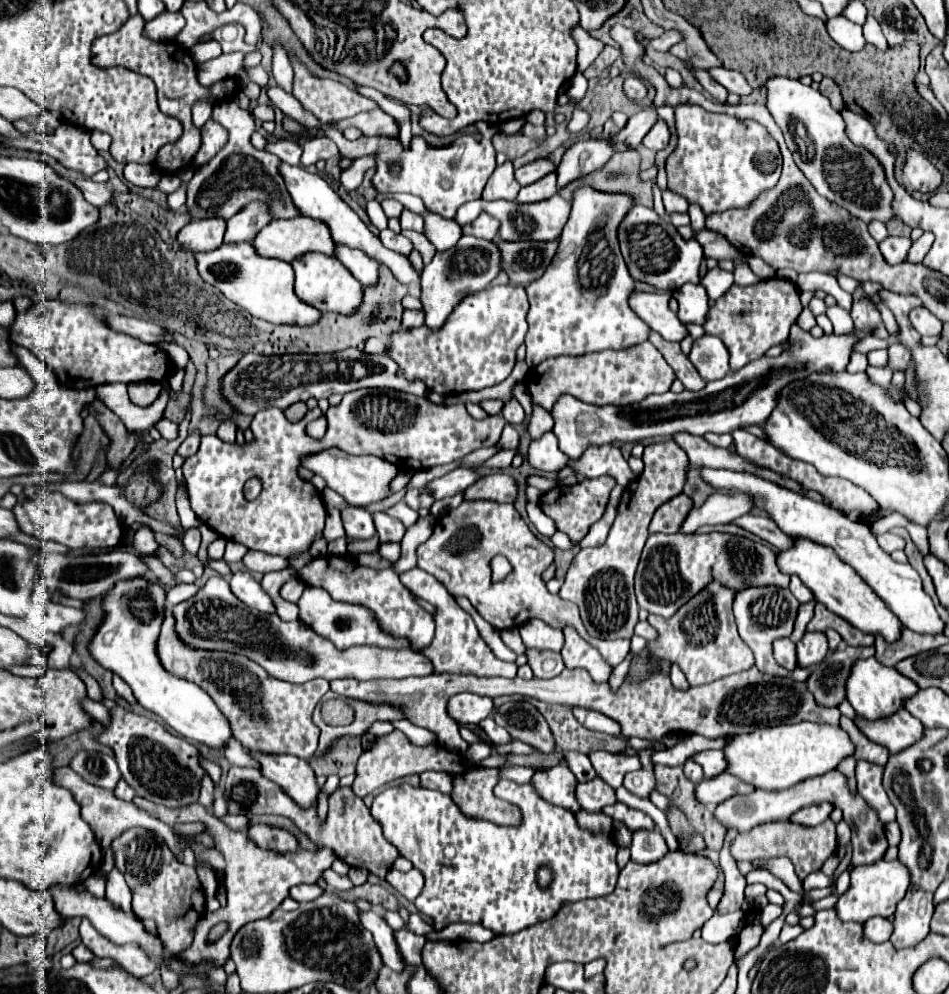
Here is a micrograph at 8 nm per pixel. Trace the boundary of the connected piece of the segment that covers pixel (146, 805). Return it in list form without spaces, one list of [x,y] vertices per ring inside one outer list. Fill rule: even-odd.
[[[136,796],[134,802],[142,810],[148,810],[152,816],[162,818],[162,822],[202,822],[206,826],[206,834],[212,836],[212,840],[214,840],[214,850],[218,850],[226,858],[226,896],[228,896],[228,904],[226,904],[226,908],[220,908],[216,912],[206,912],[204,918],[200,918],[200,922],[196,926],[196,936],[194,936],[192,946],[188,950],[180,952],[180,958],[186,960],[188,964],[196,964],[200,960],[214,960],[216,964],[224,964],[224,960],[230,956],[230,952],[228,952],[230,942],[232,942],[232,938],[234,938],[234,934],[240,926],[244,926],[246,922],[270,916],[272,910],[278,908],[278,904],[288,896],[290,886],[314,884],[322,876],[322,872],[326,868],[330,868],[332,862],[336,860],[336,854],[328,848],[320,848],[316,852],[296,850],[296,852],[288,852],[288,854],[262,850],[244,832],[230,830],[224,822],[220,822],[216,816],[212,816],[198,802],[194,802],[192,806],[178,808],[178,810],[168,810],[166,806],[152,804],[152,802],[148,802],[140,796]],[[216,922],[226,922],[228,930],[218,938],[218,942],[208,942],[210,928],[216,926]]]

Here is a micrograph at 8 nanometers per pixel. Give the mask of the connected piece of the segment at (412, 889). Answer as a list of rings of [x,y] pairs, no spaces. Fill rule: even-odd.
[[[392,868],[385,879],[399,894],[411,902],[414,902],[414,898],[420,894],[424,886],[424,877],[416,868],[412,868],[408,873]]]

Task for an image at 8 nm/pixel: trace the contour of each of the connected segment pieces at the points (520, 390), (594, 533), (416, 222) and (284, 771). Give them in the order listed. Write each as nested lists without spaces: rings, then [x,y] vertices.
[[[518,383],[513,388],[512,393],[514,398],[516,398],[524,408],[526,416],[523,424],[525,426],[525,429],[528,430],[528,422],[530,421],[530,416],[532,413],[532,399],[530,393],[528,392],[528,387],[526,386],[526,383]]]
[[[612,498],[612,500],[608,502],[608,506],[606,506],[604,516],[602,516],[602,518],[600,518],[592,528],[590,528],[590,532],[580,540],[580,548],[600,546],[600,544],[606,540],[608,530],[610,530],[612,522],[614,522],[614,516],[616,516],[616,506],[618,506],[618,500]]]
[[[404,208],[402,216],[400,216],[400,224],[402,224],[402,228],[404,228],[404,230],[408,228],[408,230],[422,232],[422,228],[424,228],[424,220],[422,220],[422,216],[420,216],[420,214],[410,212],[408,208]]]
[[[254,754],[254,758],[262,764],[262,774],[276,782],[292,800],[298,802],[298,806],[316,806],[320,788],[316,784],[316,774],[306,760],[274,754]]]

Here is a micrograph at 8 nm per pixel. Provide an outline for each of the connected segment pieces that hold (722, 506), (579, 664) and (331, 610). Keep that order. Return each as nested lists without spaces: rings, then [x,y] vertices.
[[[714,492],[704,502],[704,506],[692,508],[692,512],[688,514],[680,532],[690,534],[690,532],[696,532],[698,526],[704,526],[704,524],[724,524],[724,522],[736,520],[736,518],[748,514],[752,508],[754,508],[754,502],[746,494]]]
[[[564,626],[564,648],[561,650],[564,664],[568,668],[584,668],[590,672],[590,676],[596,682],[608,682],[608,674],[610,674],[610,666],[602,660],[600,652],[590,646],[584,638],[578,636],[578,632],[572,626]]]
[[[306,586],[302,598],[298,600],[298,608],[300,608],[300,614],[298,614],[300,620],[312,626],[316,634],[328,638],[338,650],[346,650],[348,646],[380,646],[380,648],[392,648],[392,650],[412,648],[406,638],[398,638],[398,636],[384,632],[382,626],[376,622],[376,616],[366,606],[332,600],[332,596],[324,588]]]

